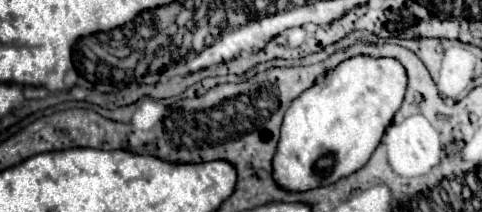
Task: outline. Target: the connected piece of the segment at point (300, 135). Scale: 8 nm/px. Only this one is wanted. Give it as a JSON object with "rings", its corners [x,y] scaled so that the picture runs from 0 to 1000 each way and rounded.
{"rings":[[[730,269],[685,335],[668,392],[635,420],[622,458],[606,476],[585,571],[577,722],[568,722],[568,854],[602,910],[627,910],[660,882],[697,863],[710,835],[730,825],[755,788],[784,693],[801,599],[809,590],[817,533],[830,514],[842,439],[846,363],[842,325],[822,278],[772,278],[772,269]]]}

